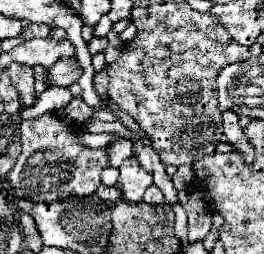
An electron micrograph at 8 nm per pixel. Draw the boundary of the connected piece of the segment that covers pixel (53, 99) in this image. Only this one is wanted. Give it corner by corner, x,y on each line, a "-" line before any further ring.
48,87
44,91
44,95
40,99
36,99
32,109
22,109
20,111
20,117
22,119
32,119
32,117
38,117
38,115
46,113
46,109
48,111
58,111
58,109
65,108
70,101
72,101
72,95
66,87

